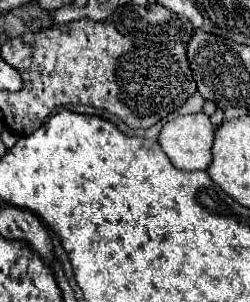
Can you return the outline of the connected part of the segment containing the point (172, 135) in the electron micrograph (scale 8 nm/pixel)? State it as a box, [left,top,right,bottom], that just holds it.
[159,113,215,171]

